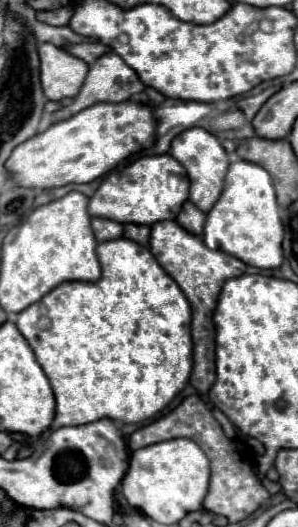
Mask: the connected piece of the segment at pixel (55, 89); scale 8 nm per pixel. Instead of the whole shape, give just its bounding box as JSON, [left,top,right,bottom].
[37,44,89,102]

